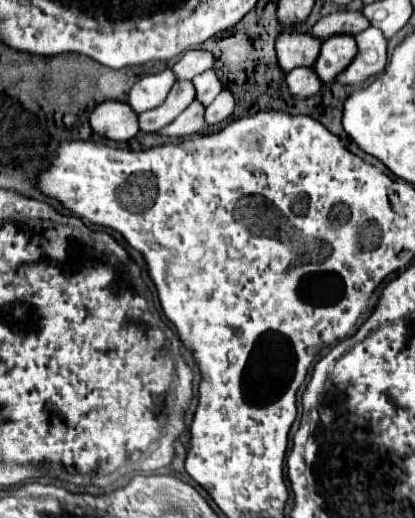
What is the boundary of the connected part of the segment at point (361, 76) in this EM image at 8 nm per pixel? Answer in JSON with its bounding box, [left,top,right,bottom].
[337,27,387,85]

